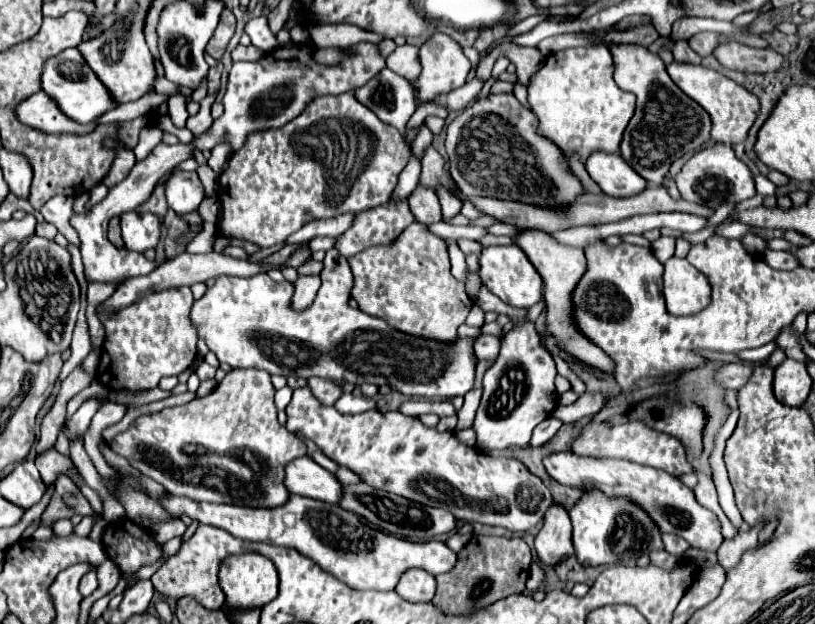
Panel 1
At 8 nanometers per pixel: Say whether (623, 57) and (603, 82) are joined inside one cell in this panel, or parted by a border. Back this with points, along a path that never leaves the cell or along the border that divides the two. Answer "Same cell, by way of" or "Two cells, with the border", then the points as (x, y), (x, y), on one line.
Two cells, with the border (607, 44), (615, 65), (614, 79), (617, 86), (624, 91), (632, 92), (636, 96), (635, 113), (627, 129), (624, 131), (618, 153)

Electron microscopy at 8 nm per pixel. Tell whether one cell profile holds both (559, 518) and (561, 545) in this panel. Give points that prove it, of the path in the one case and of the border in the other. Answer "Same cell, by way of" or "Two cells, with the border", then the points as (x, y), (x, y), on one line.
Same cell, by way of (562, 544)

